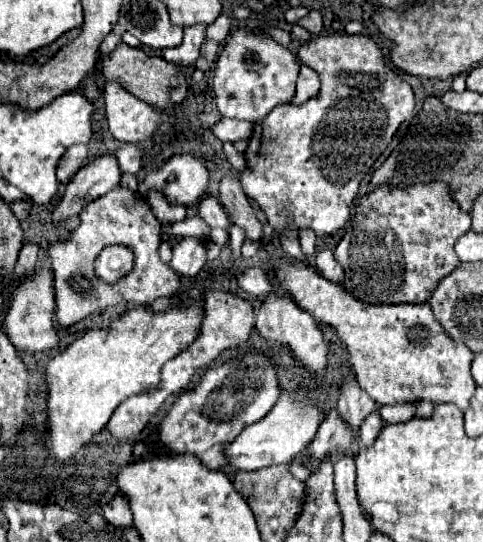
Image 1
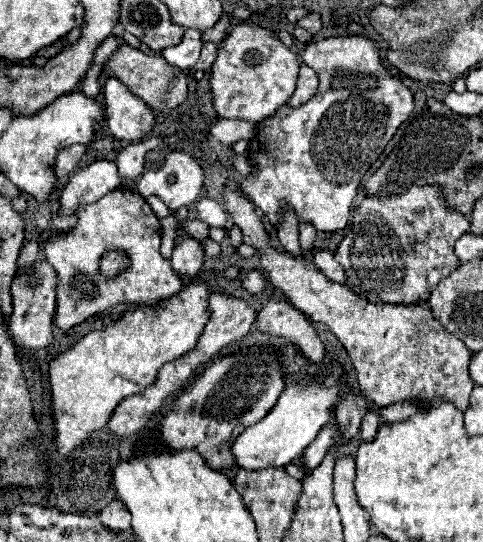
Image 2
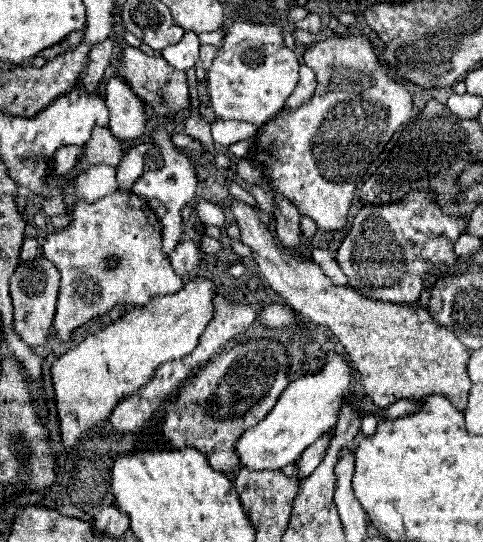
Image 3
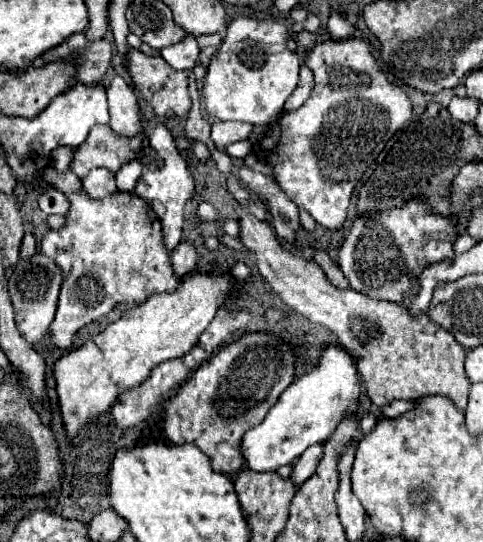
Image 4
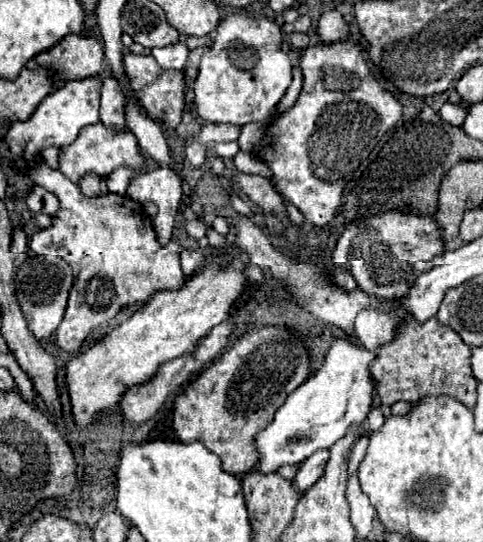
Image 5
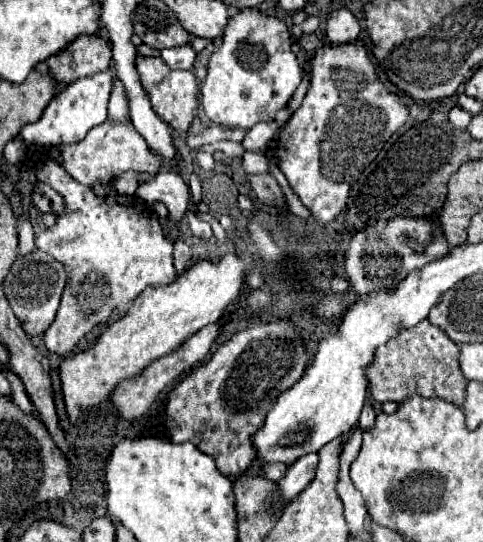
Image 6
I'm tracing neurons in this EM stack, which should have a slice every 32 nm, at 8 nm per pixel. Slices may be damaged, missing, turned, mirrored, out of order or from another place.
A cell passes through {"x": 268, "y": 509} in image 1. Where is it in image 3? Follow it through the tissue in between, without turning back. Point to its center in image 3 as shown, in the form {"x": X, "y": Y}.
{"x": 268, "y": 496}

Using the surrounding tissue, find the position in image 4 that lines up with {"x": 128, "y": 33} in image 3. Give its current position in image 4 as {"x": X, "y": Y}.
{"x": 128, "y": 33}

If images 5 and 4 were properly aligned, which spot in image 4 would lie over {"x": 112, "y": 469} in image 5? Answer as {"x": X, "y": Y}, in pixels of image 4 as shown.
{"x": 104, "y": 469}

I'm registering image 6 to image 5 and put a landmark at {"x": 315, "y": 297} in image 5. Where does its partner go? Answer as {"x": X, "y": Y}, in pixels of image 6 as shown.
{"x": 307, "y": 297}

